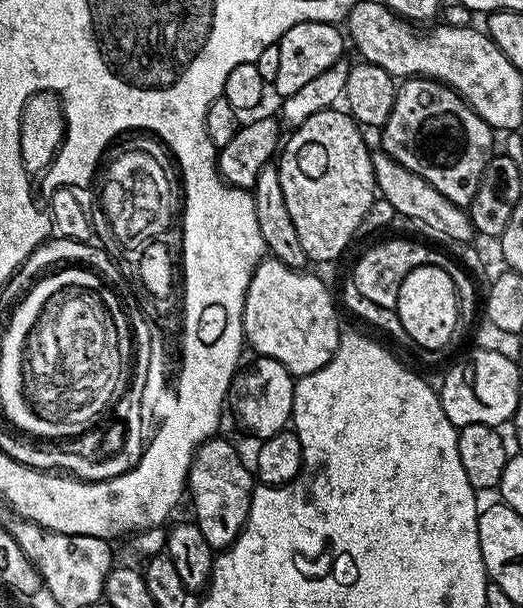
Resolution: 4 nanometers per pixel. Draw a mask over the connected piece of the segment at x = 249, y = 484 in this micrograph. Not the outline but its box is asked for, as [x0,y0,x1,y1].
[187,436,255,552]

